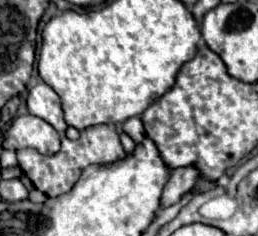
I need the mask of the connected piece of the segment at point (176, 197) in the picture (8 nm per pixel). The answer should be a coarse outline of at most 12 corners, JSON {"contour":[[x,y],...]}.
{"contour":[[172,170],[160,196],[160,208],[180,202],[190,192],[198,170]]}

